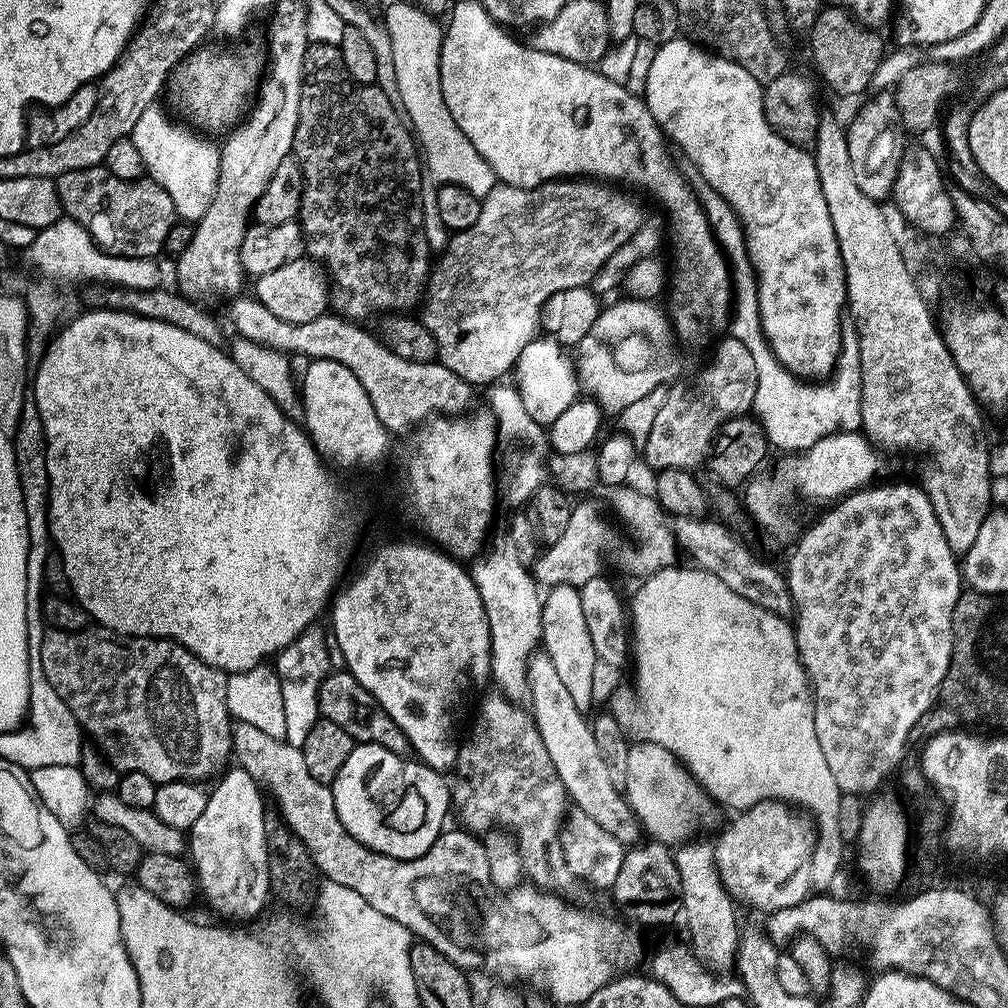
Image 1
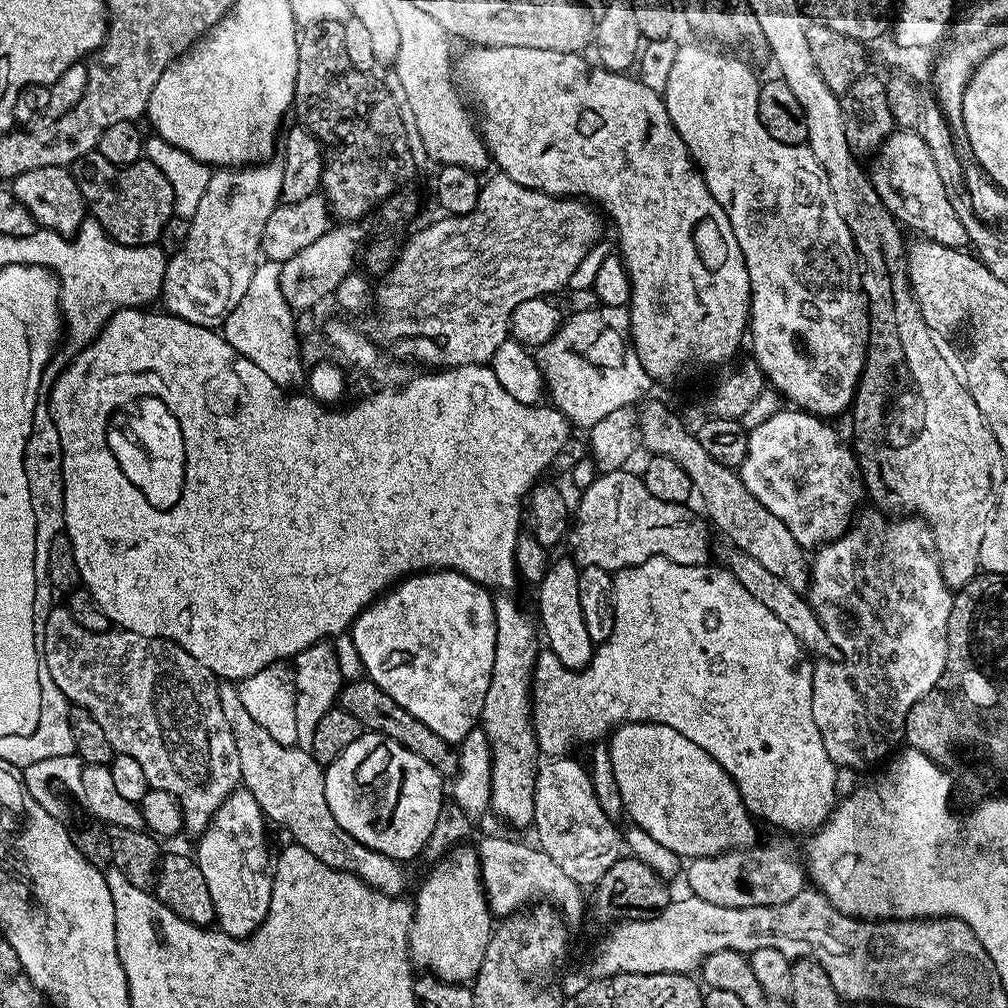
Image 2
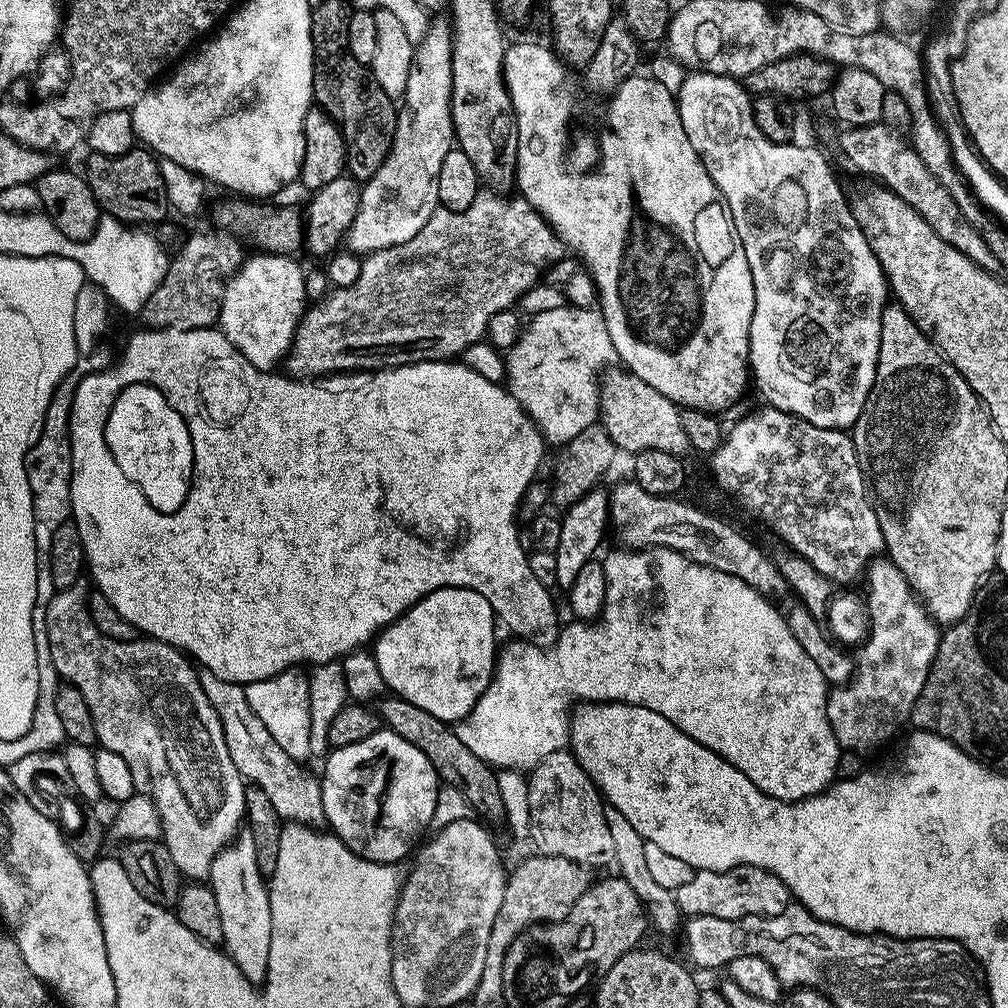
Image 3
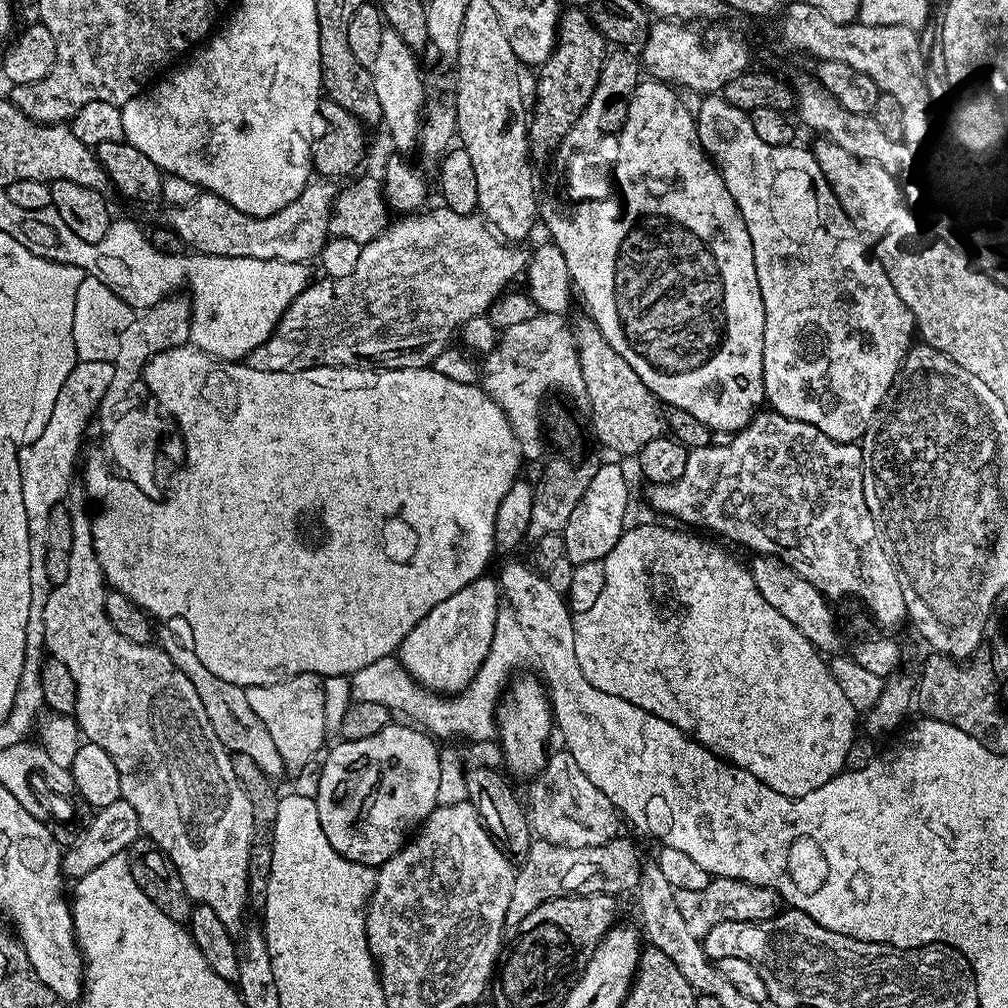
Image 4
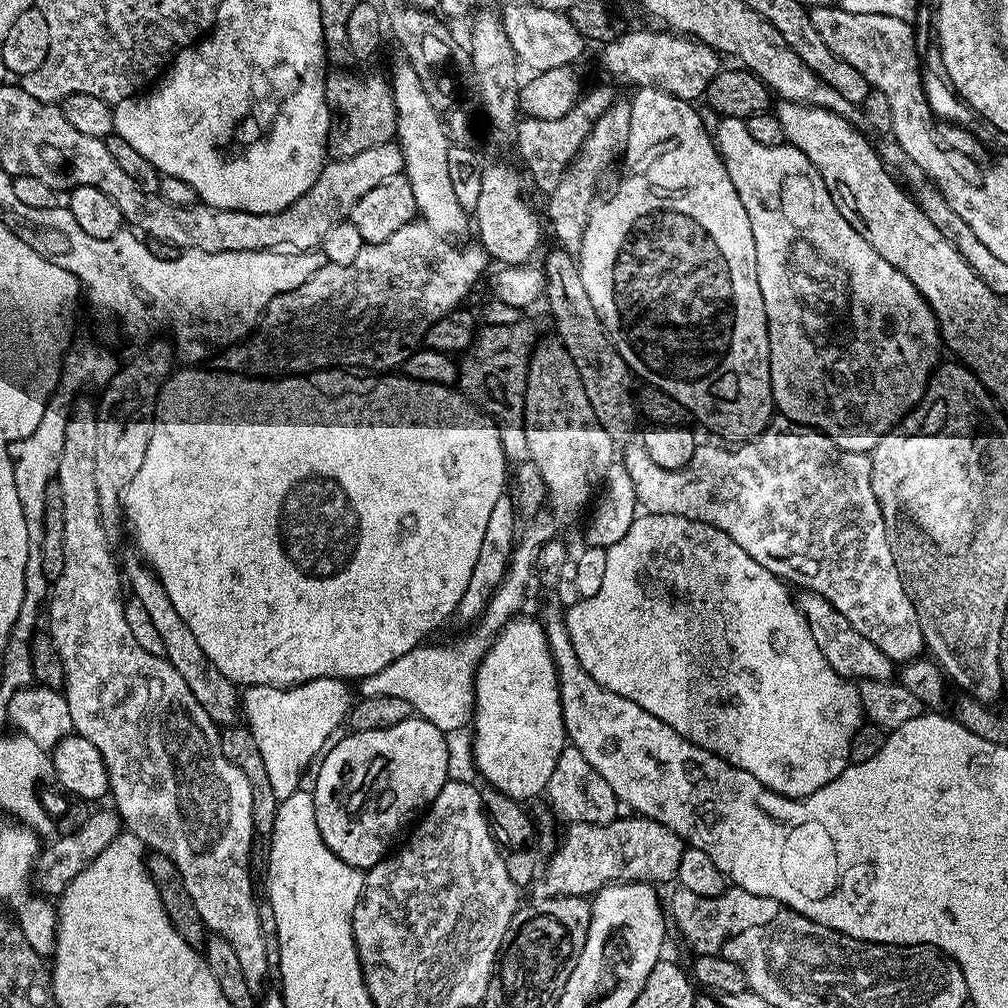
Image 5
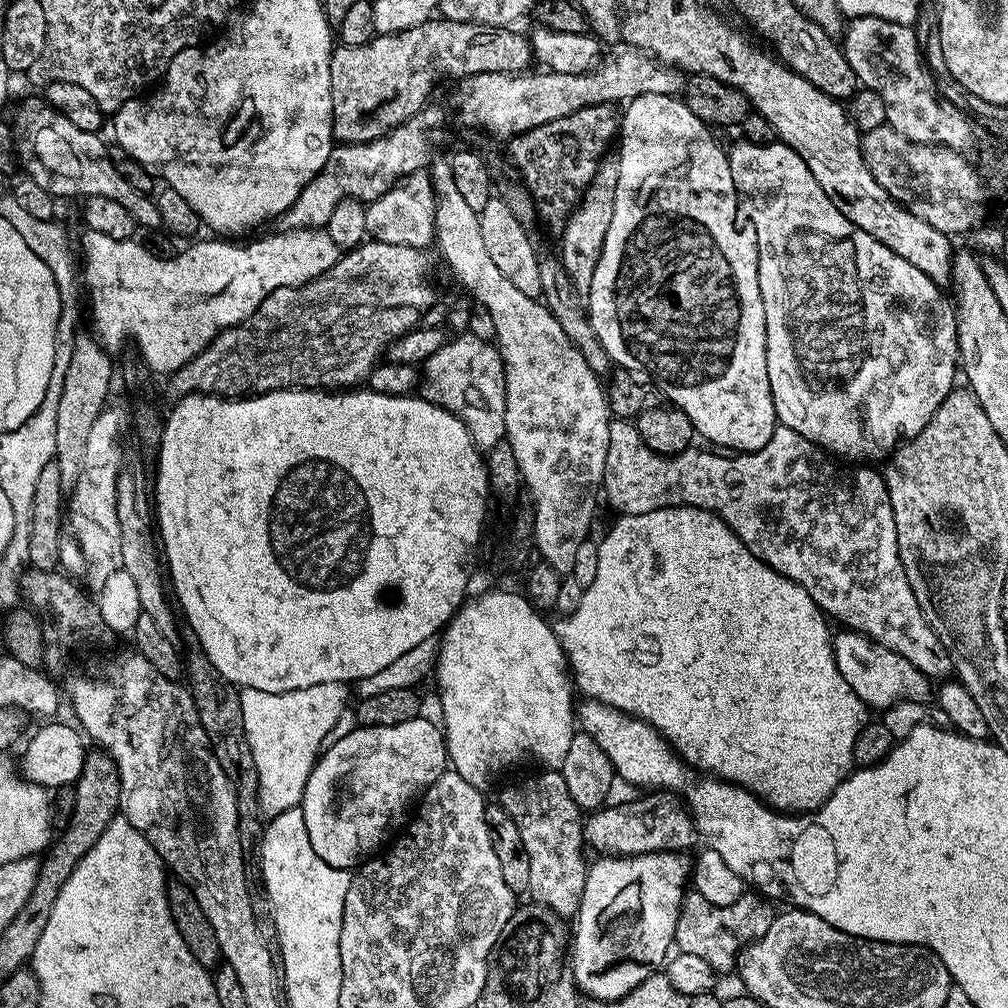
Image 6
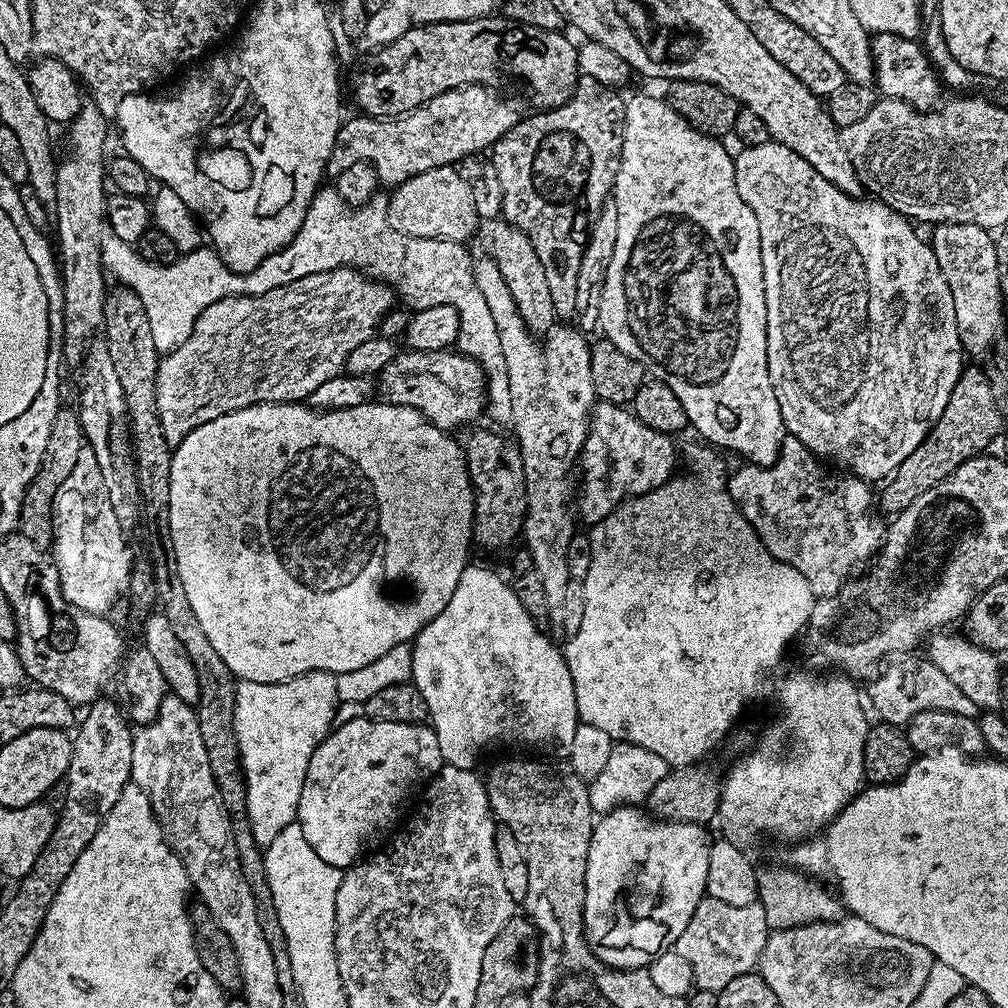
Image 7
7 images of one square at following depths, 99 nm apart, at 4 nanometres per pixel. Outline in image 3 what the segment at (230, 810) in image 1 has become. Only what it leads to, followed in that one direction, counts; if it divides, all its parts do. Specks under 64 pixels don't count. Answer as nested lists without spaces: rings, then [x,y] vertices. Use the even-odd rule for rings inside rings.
[[[246,830],[241,831],[231,844],[227,844],[214,858],[207,883],[214,898],[218,898],[218,915],[222,917],[223,951],[242,970],[252,984],[263,985],[267,978],[267,962],[270,955],[271,912],[266,877],[258,870],[258,858],[254,858],[254,838]]]

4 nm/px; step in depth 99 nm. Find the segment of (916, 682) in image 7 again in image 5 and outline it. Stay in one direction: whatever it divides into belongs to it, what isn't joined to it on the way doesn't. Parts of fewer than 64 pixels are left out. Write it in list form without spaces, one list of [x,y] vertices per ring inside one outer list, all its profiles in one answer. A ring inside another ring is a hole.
[[[807,590],[801,591],[799,595],[798,607],[810,626],[810,634],[814,634],[814,642],[818,645],[818,650],[822,650],[822,658],[830,662],[837,674],[849,682],[893,679],[894,661],[882,654],[882,650],[878,650],[878,646],[874,646],[870,638],[862,638],[862,634],[858,634],[858,630],[854,630],[854,626],[850,626],[850,622],[846,622],[846,618],[842,618],[842,614],[838,614],[838,610],[830,606],[830,602],[826,602],[826,598]]]

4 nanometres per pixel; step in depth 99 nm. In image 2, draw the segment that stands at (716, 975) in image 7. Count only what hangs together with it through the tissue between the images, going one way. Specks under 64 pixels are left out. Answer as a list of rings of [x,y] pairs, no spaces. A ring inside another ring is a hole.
[[[764,844],[746,848],[734,848],[721,856],[698,856],[687,865],[688,889],[691,895],[702,898],[702,902],[714,902],[714,906],[741,908],[742,906],[782,906],[794,898],[794,894],[805,891],[806,872],[800,864],[780,844]]]

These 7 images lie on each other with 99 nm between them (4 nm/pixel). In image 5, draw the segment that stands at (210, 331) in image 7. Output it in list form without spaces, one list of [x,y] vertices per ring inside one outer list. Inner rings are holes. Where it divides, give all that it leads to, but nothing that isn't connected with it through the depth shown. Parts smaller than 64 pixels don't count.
[[[413,222],[402,226],[398,230],[394,230],[394,234],[390,234],[390,238],[386,238],[386,242],[378,242],[377,244],[365,244],[364,249],[358,254],[358,258],[354,263],[346,266],[338,266],[337,264],[325,263],[310,277],[306,282],[302,282],[302,286],[298,286],[289,292],[278,294],[266,306],[262,323],[255,330],[248,333],[243,340],[237,344],[230,344],[223,349],[224,364],[223,371],[231,372],[237,376],[251,376],[253,378],[283,378],[289,374],[307,374],[313,369],[316,370],[367,370],[372,374],[388,374],[393,370],[399,369],[406,362],[406,358],[410,358],[417,348],[421,347],[424,336],[427,331],[444,315],[448,315],[453,309],[459,309],[464,299],[472,292],[472,287],[480,280],[480,275],[484,272],[484,267],[490,264],[490,257],[483,248],[473,246],[473,248],[459,248],[459,243],[443,240],[438,234],[434,234],[434,230],[430,230],[430,226],[426,226],[423,222]]]

